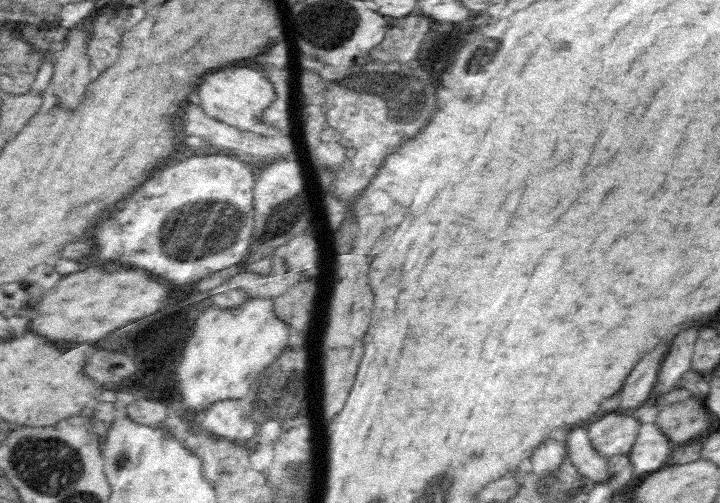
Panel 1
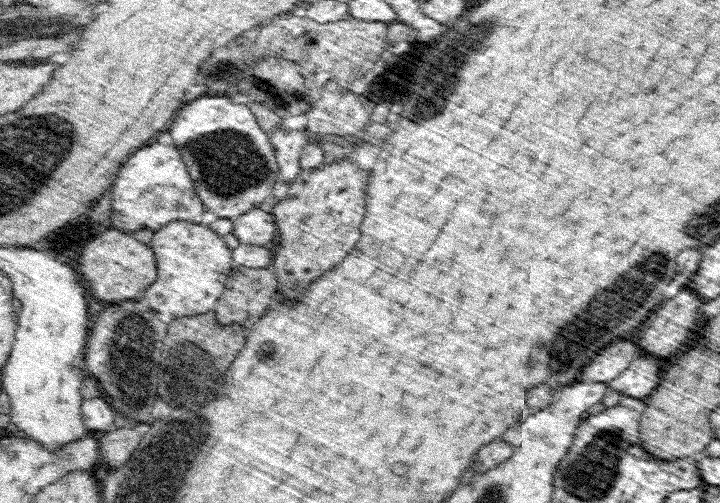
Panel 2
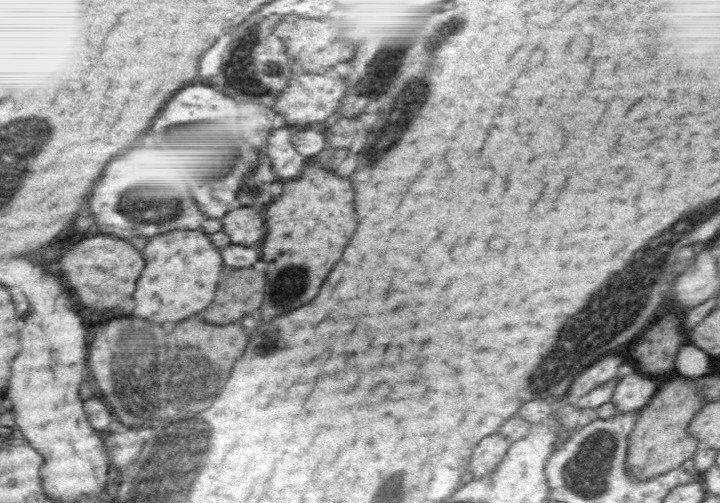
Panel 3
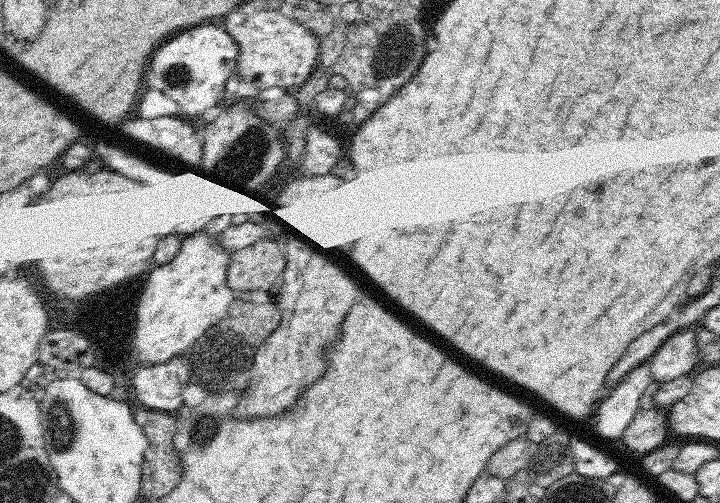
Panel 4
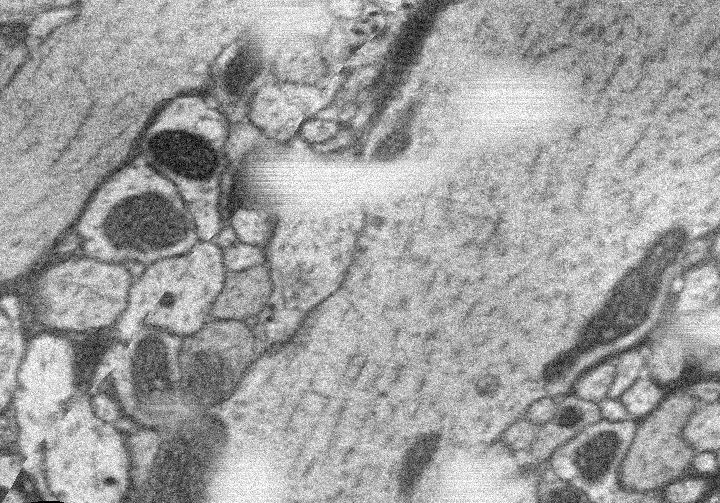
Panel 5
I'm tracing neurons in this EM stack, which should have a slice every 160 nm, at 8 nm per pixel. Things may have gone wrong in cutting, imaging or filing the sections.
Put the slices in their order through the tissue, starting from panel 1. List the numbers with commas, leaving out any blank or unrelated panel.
1, 4, 5, 3, 2

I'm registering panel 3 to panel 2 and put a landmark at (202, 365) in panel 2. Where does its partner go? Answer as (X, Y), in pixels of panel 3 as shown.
(198, 356)

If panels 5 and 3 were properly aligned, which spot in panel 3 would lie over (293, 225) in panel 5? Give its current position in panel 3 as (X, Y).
(285, 235)

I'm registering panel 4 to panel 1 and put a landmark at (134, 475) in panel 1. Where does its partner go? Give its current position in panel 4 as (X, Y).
(77, 454)

